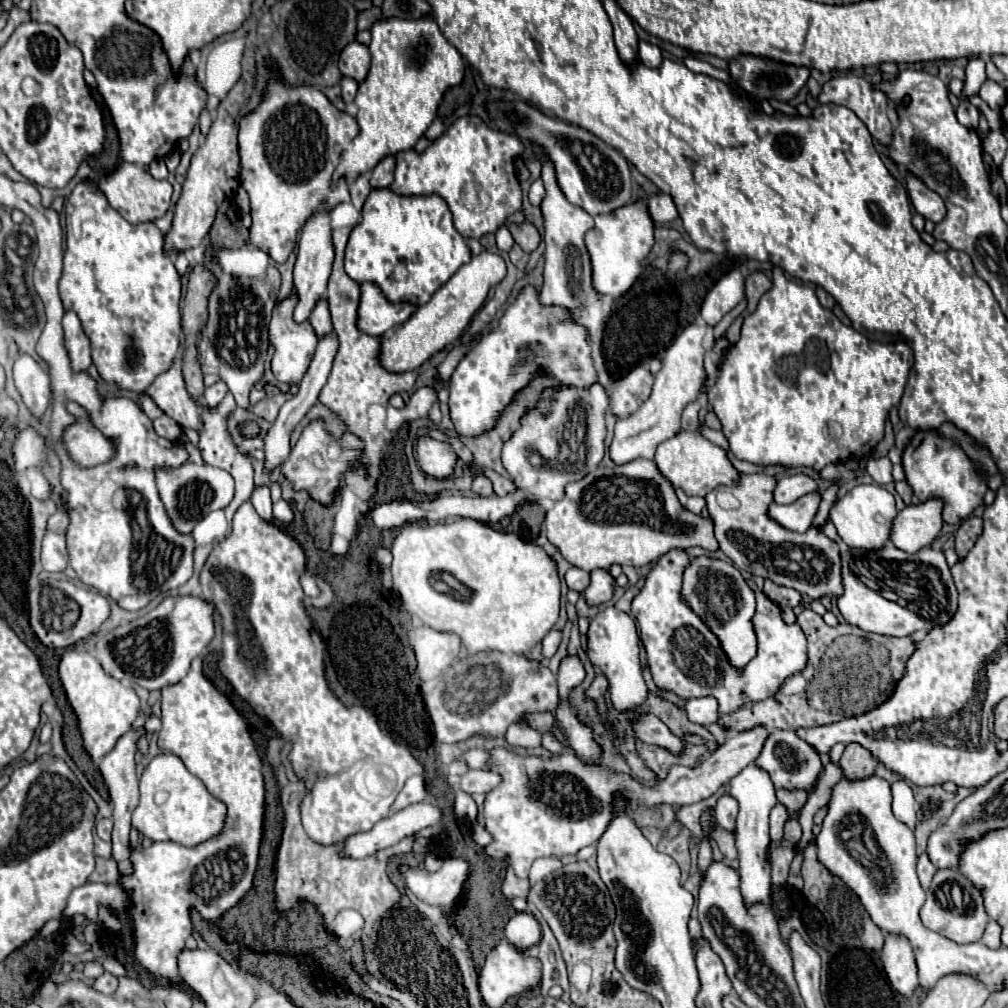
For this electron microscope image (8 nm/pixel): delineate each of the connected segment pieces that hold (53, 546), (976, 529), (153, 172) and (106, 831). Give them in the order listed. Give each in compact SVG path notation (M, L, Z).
M46 532L42 538L42 566L48 572L62 572L68 562L66 562L66 544L64 544L64 536L60 534L52 534Z
M972 516L960 524L960 528L956 532L956 546L954 546L960 560L964 560L968 556L968 552L972 550L972 546L980 538L980 534L982 534L982 520L980 518Z
M154 160L154 162L148 166L148 172L150 172L150 176L156 178L156 180L166 180L166 178L168 178L168 170L166 170L164 160Z
M98 818L96 820L96 832L102 840L110 840L110 834L112 834L112 820L110 818Z

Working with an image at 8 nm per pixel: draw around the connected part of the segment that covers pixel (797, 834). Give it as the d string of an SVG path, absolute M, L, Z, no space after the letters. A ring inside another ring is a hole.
M789 819L784 825L783 838L793 844L798 844L802 836L802 828L798 819Z

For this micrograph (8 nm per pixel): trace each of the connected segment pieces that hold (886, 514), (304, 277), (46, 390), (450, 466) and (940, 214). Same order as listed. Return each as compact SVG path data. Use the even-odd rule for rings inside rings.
M856 486L850 492L846 492L840 500L836 500L834 506L830 508L830 522L836 526L840 538L850 548L864 550L876 550L878 546L884 546L888 542L894 516L896 516L894 496L882 486Z
M324 208L306 220L306 224L302 228L300 244L298 244L298 258L296 258L296 266L294 266L294 288L298 292L298 306L294 310L296 322L308 320L316 302L326 294L326 284L332 274L332 264L334 264L334 242L332 242L330 210Z
M20 356L14 364L14 386L20 394L20 400L24 402L24 406L28 408L28 412L36 418L36 420L42 420L48 406L50 406L50 380L46 378L46 370L30 356Z
M420 436L416 442L416 460L424 474L432 478L450 478L454 474L458 454L448 442L438 442L430 436Z
M908 174L908 196L914 210L924 216L924 220L932 220L934 224L938 224L946 216L944 200L926 186L922 186L922 182L918 182L918 178L914 178L912 174Z

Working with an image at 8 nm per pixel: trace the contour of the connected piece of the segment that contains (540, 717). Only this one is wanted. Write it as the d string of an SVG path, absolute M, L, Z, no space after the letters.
M532 712L526 718L526 724L528 726L540 726L540 732L550 730L552 722L554 722L554 714L552 712Z

